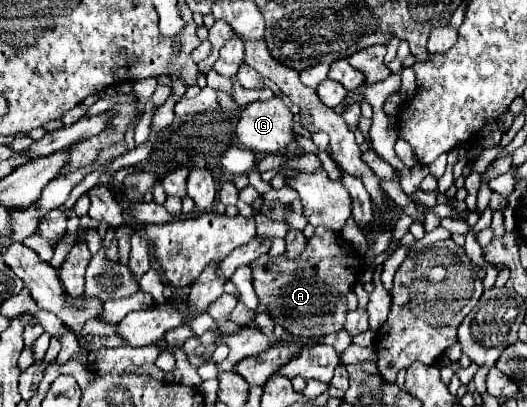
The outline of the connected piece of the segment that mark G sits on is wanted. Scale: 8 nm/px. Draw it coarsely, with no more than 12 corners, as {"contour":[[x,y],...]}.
{"contour":[[279,100],[251,102],[239,142],[275,154],[293,142],[293,114]]}

